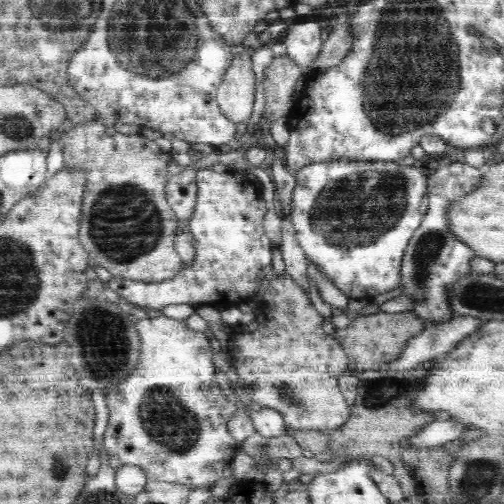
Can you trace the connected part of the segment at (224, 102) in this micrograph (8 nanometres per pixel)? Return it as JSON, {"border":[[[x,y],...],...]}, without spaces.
{"border":[[[250,54],[235,56],[217,91],[220,110],[235,123],[244,123],[252,114],[256,93],[252,66]]]}

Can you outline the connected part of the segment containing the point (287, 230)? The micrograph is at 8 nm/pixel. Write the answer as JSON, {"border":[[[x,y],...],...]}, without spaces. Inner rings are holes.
{"border":[[[282,216],[280,251],[285,262],[286,272],[306,293],[310,292],[310,280],[307,275],[308,260],[299,242],[296,240],[295,228],[290,216]]]}

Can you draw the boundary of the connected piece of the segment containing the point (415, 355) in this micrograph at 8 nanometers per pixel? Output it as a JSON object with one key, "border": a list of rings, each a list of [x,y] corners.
{"border":[[[456,315],[449,321],[440,321],[425,327],[420,334],[408,340],[406,348],[398,354],[396,360],[388,364],[387,370],[405,371],[430,358],[445,355],[484,323],[480,318]]]}

